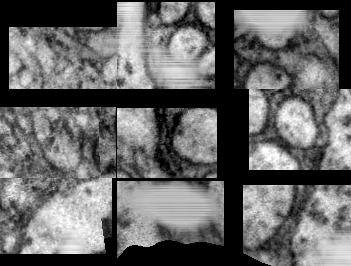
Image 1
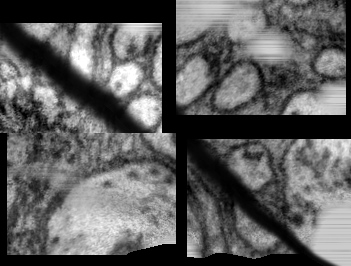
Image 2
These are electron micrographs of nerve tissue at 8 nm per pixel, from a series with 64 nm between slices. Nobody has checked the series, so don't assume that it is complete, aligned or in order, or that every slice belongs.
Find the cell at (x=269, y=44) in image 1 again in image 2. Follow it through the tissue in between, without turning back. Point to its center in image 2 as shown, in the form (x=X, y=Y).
(x=244, y=24)

